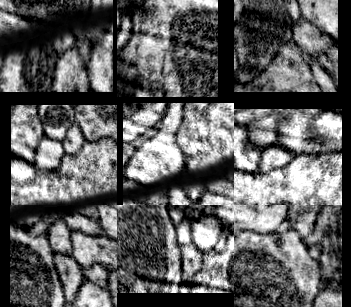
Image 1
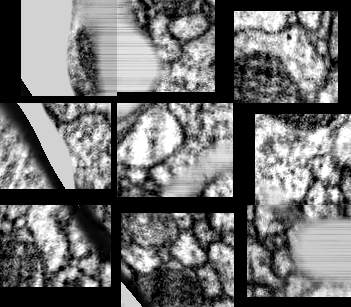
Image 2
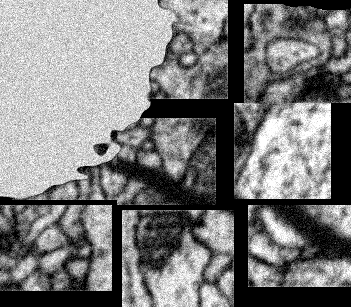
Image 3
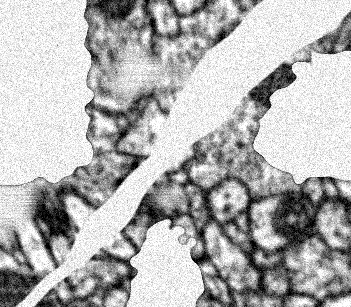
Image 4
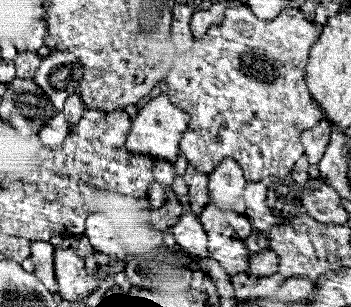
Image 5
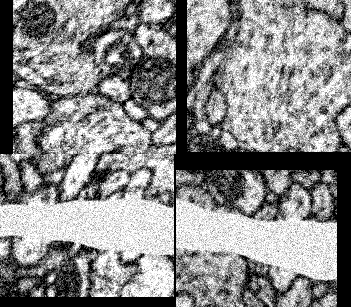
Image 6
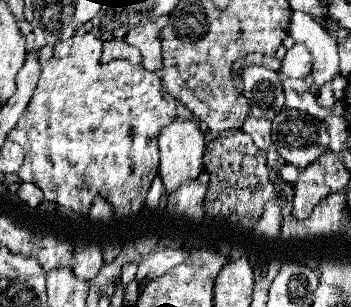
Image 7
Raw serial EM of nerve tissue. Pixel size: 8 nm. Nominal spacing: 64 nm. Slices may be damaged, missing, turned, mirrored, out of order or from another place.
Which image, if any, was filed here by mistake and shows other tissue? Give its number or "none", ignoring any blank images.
3

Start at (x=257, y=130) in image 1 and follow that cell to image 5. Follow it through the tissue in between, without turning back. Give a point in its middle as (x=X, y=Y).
(x=262, y=264)

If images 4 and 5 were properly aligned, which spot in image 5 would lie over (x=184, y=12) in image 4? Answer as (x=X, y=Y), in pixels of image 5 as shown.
(x=196, y=33)

